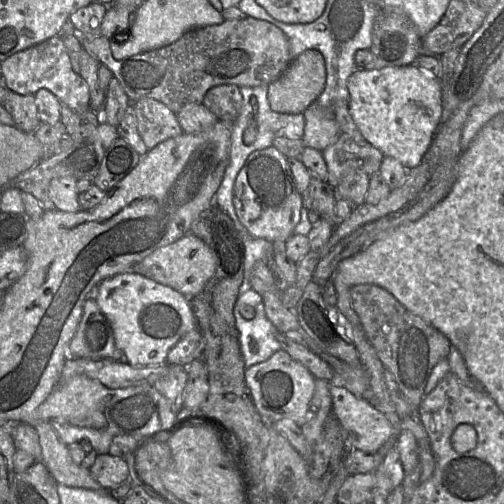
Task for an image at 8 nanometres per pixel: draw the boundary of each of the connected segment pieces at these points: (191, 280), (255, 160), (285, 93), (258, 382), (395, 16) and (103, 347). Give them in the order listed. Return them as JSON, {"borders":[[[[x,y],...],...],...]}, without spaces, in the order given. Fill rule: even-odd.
{"borders":[[[[187,234],[171,244],[157,248],[140,264],[146,278],[168,286],[185,297],[198,294],[213,276],[216,268],[215,257],[209,246],[193,234]]],[[[273,146],[251,153],[235,179],[233,204],[239,221],[250,236],[271,243],[276,240],[285,242],[294,233],[303,207],[287,157]]],[[[307,50],[294,58],[282,75],[268,85],[267,98],[270,107],[279,113],[303,113],[323,92],[325,82],[326,66],[323,55],[317,50]]],[[[284,350],[244,371],[245,383],[259,415],[266,422],[290,419],[301,427],[307,417],[315,391],[315,378],[299,361]]],[[[381,10],[373,27],[370,51],[372,53],[371,59],[363,67],[366,70],[415,64],[424,50],[418,30],[403,11]]],[[[94,297],[83,303],[81,320],[68,347],[69,358],[113,360],[126,362],[125,354],[115,345],[109,321],[100,310]]]]}

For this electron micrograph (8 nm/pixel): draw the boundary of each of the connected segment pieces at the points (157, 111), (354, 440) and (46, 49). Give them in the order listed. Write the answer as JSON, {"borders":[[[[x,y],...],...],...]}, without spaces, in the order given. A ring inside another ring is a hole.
{"borders":[[[[143,98],[134,103],[138,132],[148,150],[183,133],[176,114],[159,101]]],[[[330,384],[332,413],[347,434],[349,448],[376,453],[394,435],[389,420],[362,397]]],[[[52,37],[48,40],[17,52],[1,62],[2,82],[5,88],[20,95],[35,95],[39,89],[47,89],[57,96],[60,103],[77,113],[90,108],[89,90],[86,81],[71,65],[63,40]]]]}

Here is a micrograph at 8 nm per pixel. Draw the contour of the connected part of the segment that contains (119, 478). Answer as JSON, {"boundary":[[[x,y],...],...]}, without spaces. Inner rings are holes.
{"boundary":[[[111,454],[97,455],[90,472],[105,489],[116,488],[129,480],[129,468],[124,458]]]}

